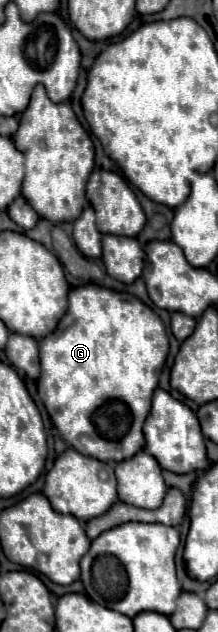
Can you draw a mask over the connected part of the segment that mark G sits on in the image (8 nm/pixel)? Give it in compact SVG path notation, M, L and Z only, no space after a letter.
M95 284L73 288L69 292L69 310L65 318L55 332L39 342L41 376L37 380L37 390L63 440L77 452L101 462L121 462L143 450L143 422L149 416L151 396L159 384L167 354L169 340L165 324L141 300Z

